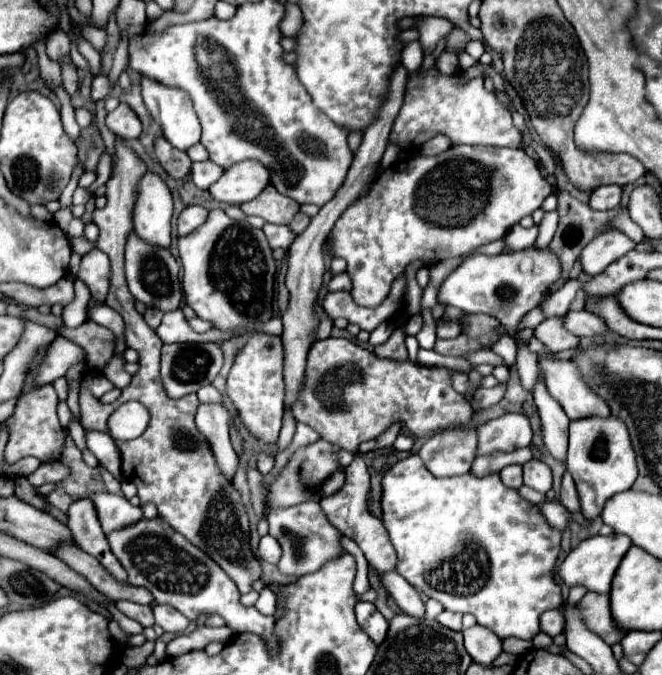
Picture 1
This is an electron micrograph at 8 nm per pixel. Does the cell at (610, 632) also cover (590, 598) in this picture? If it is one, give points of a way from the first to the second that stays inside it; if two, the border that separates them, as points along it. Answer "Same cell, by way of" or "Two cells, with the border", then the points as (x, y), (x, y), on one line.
Same cell, by way of (604, 615)

